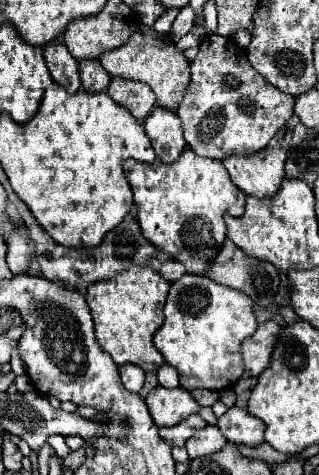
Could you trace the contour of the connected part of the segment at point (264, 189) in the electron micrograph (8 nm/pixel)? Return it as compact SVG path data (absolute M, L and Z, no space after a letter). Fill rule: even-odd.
M283 126L273 136L273 140L267 144L267 148L263 148L263 150L259 150L255 154L247 154L247 156L231 156L231 158L225 158L223 160L223 166L227 168L233 184L241 192L251 194L255 198L271 198L279 190L279 184L285 178L285 158L287 158L289 146L291 146L291 130L287 126Z

